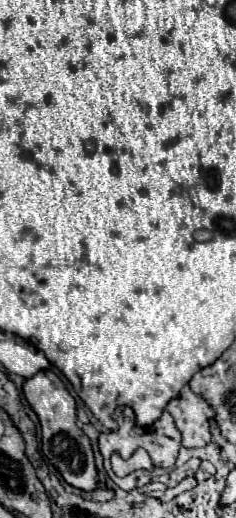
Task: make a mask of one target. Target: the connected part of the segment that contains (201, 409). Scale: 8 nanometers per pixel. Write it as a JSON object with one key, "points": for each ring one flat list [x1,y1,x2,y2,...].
{"points":[[188,385,180,391,176,399,172,399,166,407,166,411,174,417,176,427,182,433,182,447,203,447,211,441,210,421,216,417,216,411,208,401,204,401,200,395,196,395]]}

